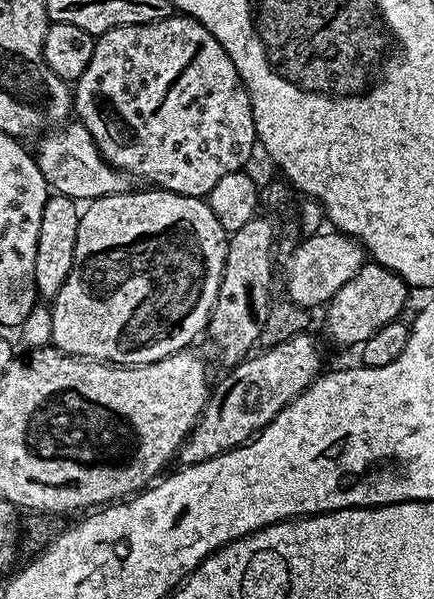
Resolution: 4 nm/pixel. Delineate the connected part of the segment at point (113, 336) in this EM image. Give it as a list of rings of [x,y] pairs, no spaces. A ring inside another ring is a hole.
[[[129,190],[118,196],[104,196],[93,200],[80,212],[77,245],[74,246],[75,264],[65,280],[65,284],[56,293],[50,304],[52,313],[52,344],[67,356],[83,356],[85,360],[102,360],[109,364],[153,364],[175,352],[183,352],[199,332],[208,327],[214,302],[222,282],[222,270],[228,253],[229,233],[214,218],[210,206],[198,196],[183,196],[163,190]]]

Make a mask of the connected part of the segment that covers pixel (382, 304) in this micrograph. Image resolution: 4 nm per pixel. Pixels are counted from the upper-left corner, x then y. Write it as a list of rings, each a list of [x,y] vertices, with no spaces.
[[[375,262],[365,263],[363,268],[354,274],[326,304],[326,332],[342,346],[359,346],[374,334],[374,330],[382,330],[386,322],[401,319],[404,307],[408,304],[409,285],[398,274],[389,268],[383,268]]]

